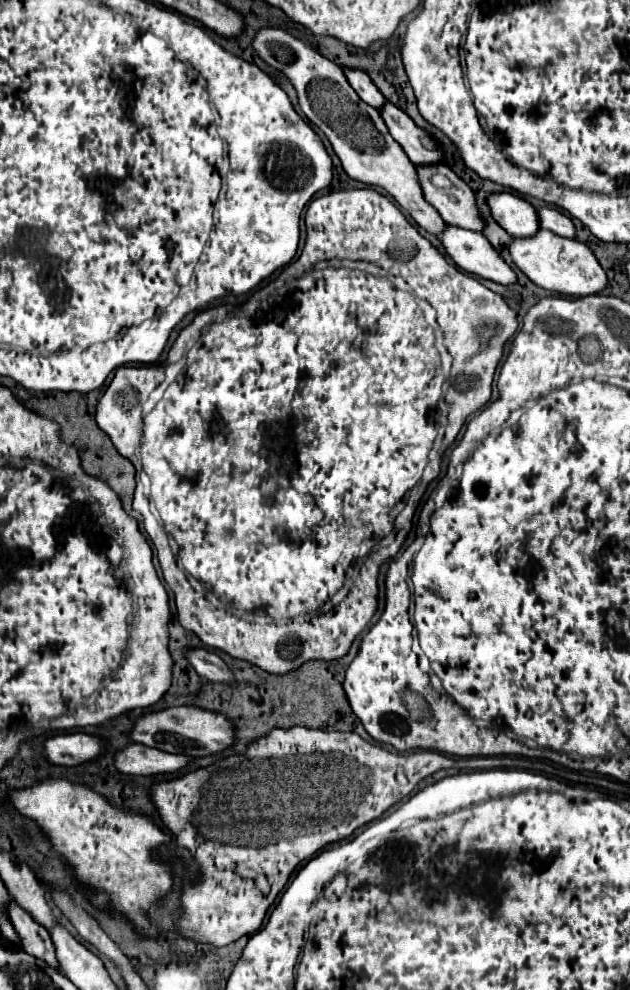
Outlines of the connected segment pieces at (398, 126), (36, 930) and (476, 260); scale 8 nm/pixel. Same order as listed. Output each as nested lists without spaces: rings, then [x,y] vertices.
[[[391,102],[379,108],[379,114],[383,122],[387,124],[391,136],[401,144],[405,154],[413,164],[437,164],[443,158],[441,148],[433,140],[433,150],[431,150],[431,136],[415,126],[415,122],[397,106]]]
[[[15,898],[9,900],[7,904],[7,914],[11,916],[11,922],[21,938],[21,946],[35,958],[41,958],[45,962],[49,962],[53,968],[57,968],[57,960],[55,960],[55,948],[51,942],[51,936],[47,932],[47,928],[39,926],[39,922],[25,912],[23,908],[19,908],[19,904],[15,902]]]
[[[449,224],[443,228],[441,234],[437,234],[437,238],[461,270],[499,282],[503,286],[517,280],[515,272],[503,262],[499,252],[481,232],[471,232]]]

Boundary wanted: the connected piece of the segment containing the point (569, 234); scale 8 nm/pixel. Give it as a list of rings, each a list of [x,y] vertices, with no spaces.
[[[541,206],[541,208],[537,208],[537,214],[539,214],[539,224],[541,224],[541,228],[551,230],[551,232],[555,232],[557,236],[563,236],[563,238],[573,238],[573,236],[575,236],[573,222],[571,222],[565,214],[561,214],[557,208]]]

